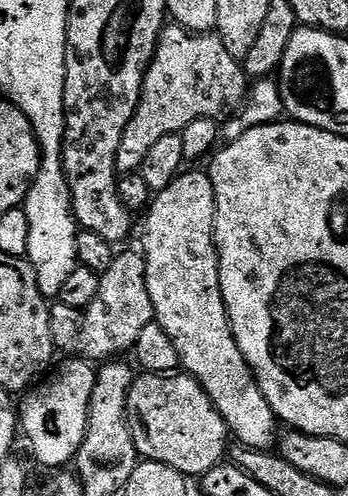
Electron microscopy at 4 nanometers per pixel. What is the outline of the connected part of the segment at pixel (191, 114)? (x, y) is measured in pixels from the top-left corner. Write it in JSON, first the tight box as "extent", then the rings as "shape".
{"extent":[117,22,251,173],"shape":[[[176,22],[166,23],[157,39],[157,55],[145,71],[141,96],[135,102],[133,117],[117,140],[118,173],[135,172],[159,138],[180,134],[196,120],[228,117],[245,103],[251,87],[242,61],[227,54],[220,35],[191,32]]]}

